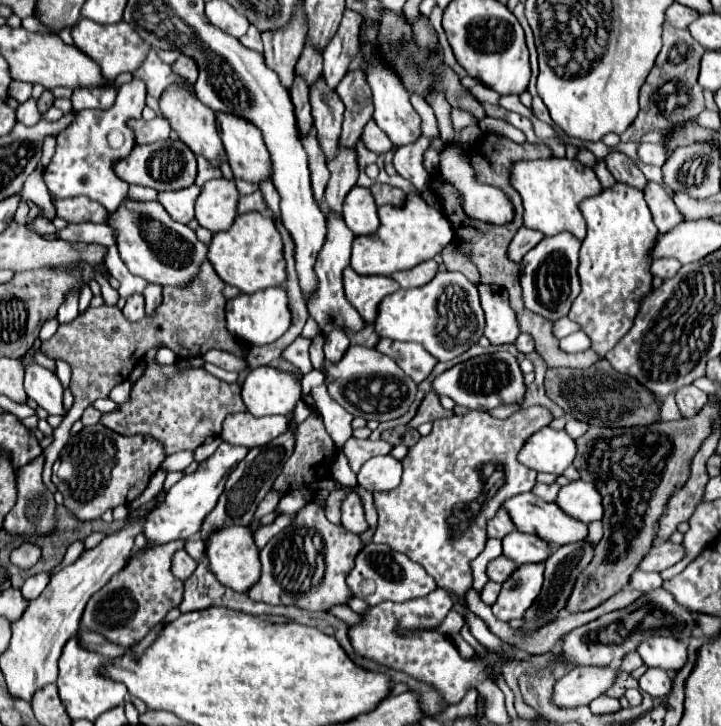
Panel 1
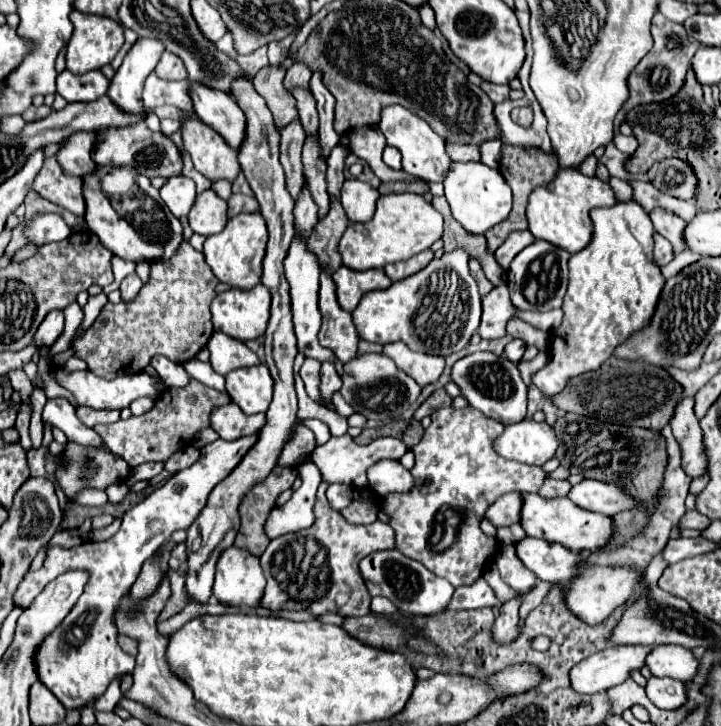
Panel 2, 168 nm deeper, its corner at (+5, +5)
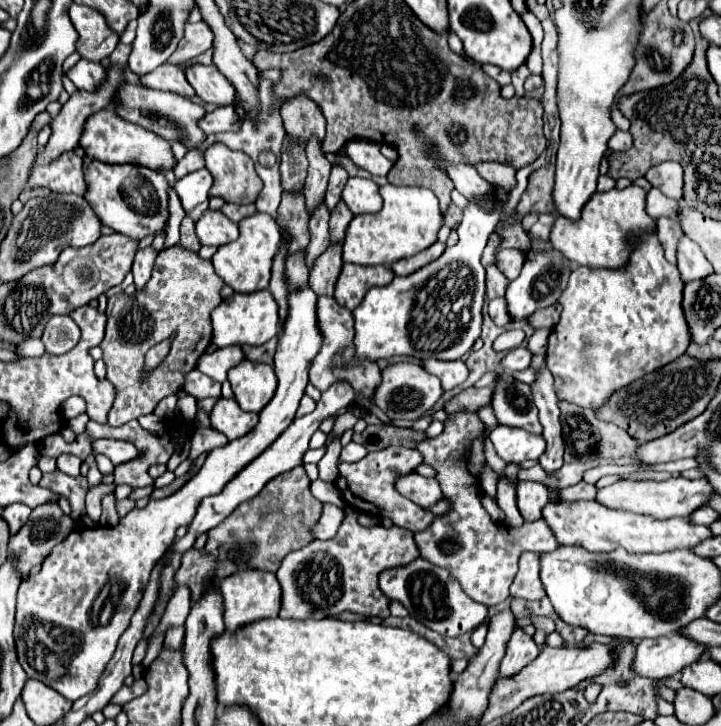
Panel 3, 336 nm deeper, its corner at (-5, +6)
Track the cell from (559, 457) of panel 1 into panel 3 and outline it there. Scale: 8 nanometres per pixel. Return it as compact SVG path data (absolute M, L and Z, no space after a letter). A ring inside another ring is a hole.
M499 425L489 433L497 455L507 463L521 463L525 459L537 461L539 455L545 451L545 439L541 435L527 433L519 427L505 427Z

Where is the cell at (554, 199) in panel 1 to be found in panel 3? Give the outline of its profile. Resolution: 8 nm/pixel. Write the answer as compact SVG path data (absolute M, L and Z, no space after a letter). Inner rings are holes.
M631 185L627 189L593 193L593 197L583 207L583 215L579 221L555 217L555 225L551 229L551 243L575 265L585 265L591 269L619 269L627 265L635 249L633 237L653 231L655 219L651 219L645 211L645 191L637 185Z

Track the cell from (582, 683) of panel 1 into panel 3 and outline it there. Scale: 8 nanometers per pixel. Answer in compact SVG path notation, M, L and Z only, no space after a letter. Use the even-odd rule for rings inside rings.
M683 635L643 639L637 645L633 669L643 677L661 681L665 677L679 673L683 667L699 661L701 657L703 647L695 645L695 641Z

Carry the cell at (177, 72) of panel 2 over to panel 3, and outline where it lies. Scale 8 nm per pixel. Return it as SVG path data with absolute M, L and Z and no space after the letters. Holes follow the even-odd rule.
M161 65L159 69L147 73L141 77L141 85L149 89L159 89L159 91L171 91L183 97L193 97L195 91L191 89L189 81L185 79L185 71L177 65Z

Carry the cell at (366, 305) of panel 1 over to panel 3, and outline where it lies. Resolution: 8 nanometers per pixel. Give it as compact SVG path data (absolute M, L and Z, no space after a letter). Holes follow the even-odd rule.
M343 263L341 275L335 285L335 301L353 311L373 285L389 285L393 277L395 273L385 265L367 267L367 265Z

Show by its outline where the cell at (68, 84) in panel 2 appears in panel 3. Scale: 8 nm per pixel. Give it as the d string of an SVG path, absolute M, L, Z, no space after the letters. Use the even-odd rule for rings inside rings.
M79 59L79 63L73 65L67 71L67 75L75 83L77 89L93 91L105 79L105 69L103 69L101 63L93 63L93 61L87 61L87 59Z

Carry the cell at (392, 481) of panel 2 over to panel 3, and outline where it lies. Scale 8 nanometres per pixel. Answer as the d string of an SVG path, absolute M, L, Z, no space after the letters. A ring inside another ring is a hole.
M409 473L401 477L397 481L397 491L423 509L429 509L431 505L435 505L445 497L437 479L427 479L427 477L421 477L419 473Z

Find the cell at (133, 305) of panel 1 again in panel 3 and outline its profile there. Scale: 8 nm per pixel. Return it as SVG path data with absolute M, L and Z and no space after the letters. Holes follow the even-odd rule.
M151 245L137 251L135 263L133 263L133 275L135 275L135 287L137 289L143 289L145 283L149 281L151 269L153 269L153 263L155 263L155 257L157 257L157 251Z

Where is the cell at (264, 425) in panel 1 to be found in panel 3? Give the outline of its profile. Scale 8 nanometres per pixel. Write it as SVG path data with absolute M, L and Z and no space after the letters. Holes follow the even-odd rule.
M221 397L215 403L209 417L211 417L211 427L223 433L229 441L247 435L259 421L257 413L247 413L239 409L235 399L225 399L225 397Z

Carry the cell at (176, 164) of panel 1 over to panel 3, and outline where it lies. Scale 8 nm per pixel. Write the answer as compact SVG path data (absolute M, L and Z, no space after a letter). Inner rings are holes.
M111 107L101 109L99 113L93 113L91 117L87 117L79 145L85 149L85 155L105 163L133 163L149 169L161 169L161 167L169 169L175 165L171 145L163 137L155 133L147 133L147 129L139 129L139 125L131 125L129 121L119 119L115 109Z

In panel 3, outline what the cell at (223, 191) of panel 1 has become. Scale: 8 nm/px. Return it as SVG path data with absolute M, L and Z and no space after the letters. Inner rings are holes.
M205 211L205 215L197 221L197 237L201 245L221 247L223 243L231 243L237 233L237 225L229 221L221 211Z

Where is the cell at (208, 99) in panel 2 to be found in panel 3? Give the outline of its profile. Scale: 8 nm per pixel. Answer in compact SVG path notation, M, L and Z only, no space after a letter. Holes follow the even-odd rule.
M189 65L185 69L187 81L195 89L197 97L203 99L205 103L221 103L221 105L231 105L235 89L233 85L215 69L215 65Z

